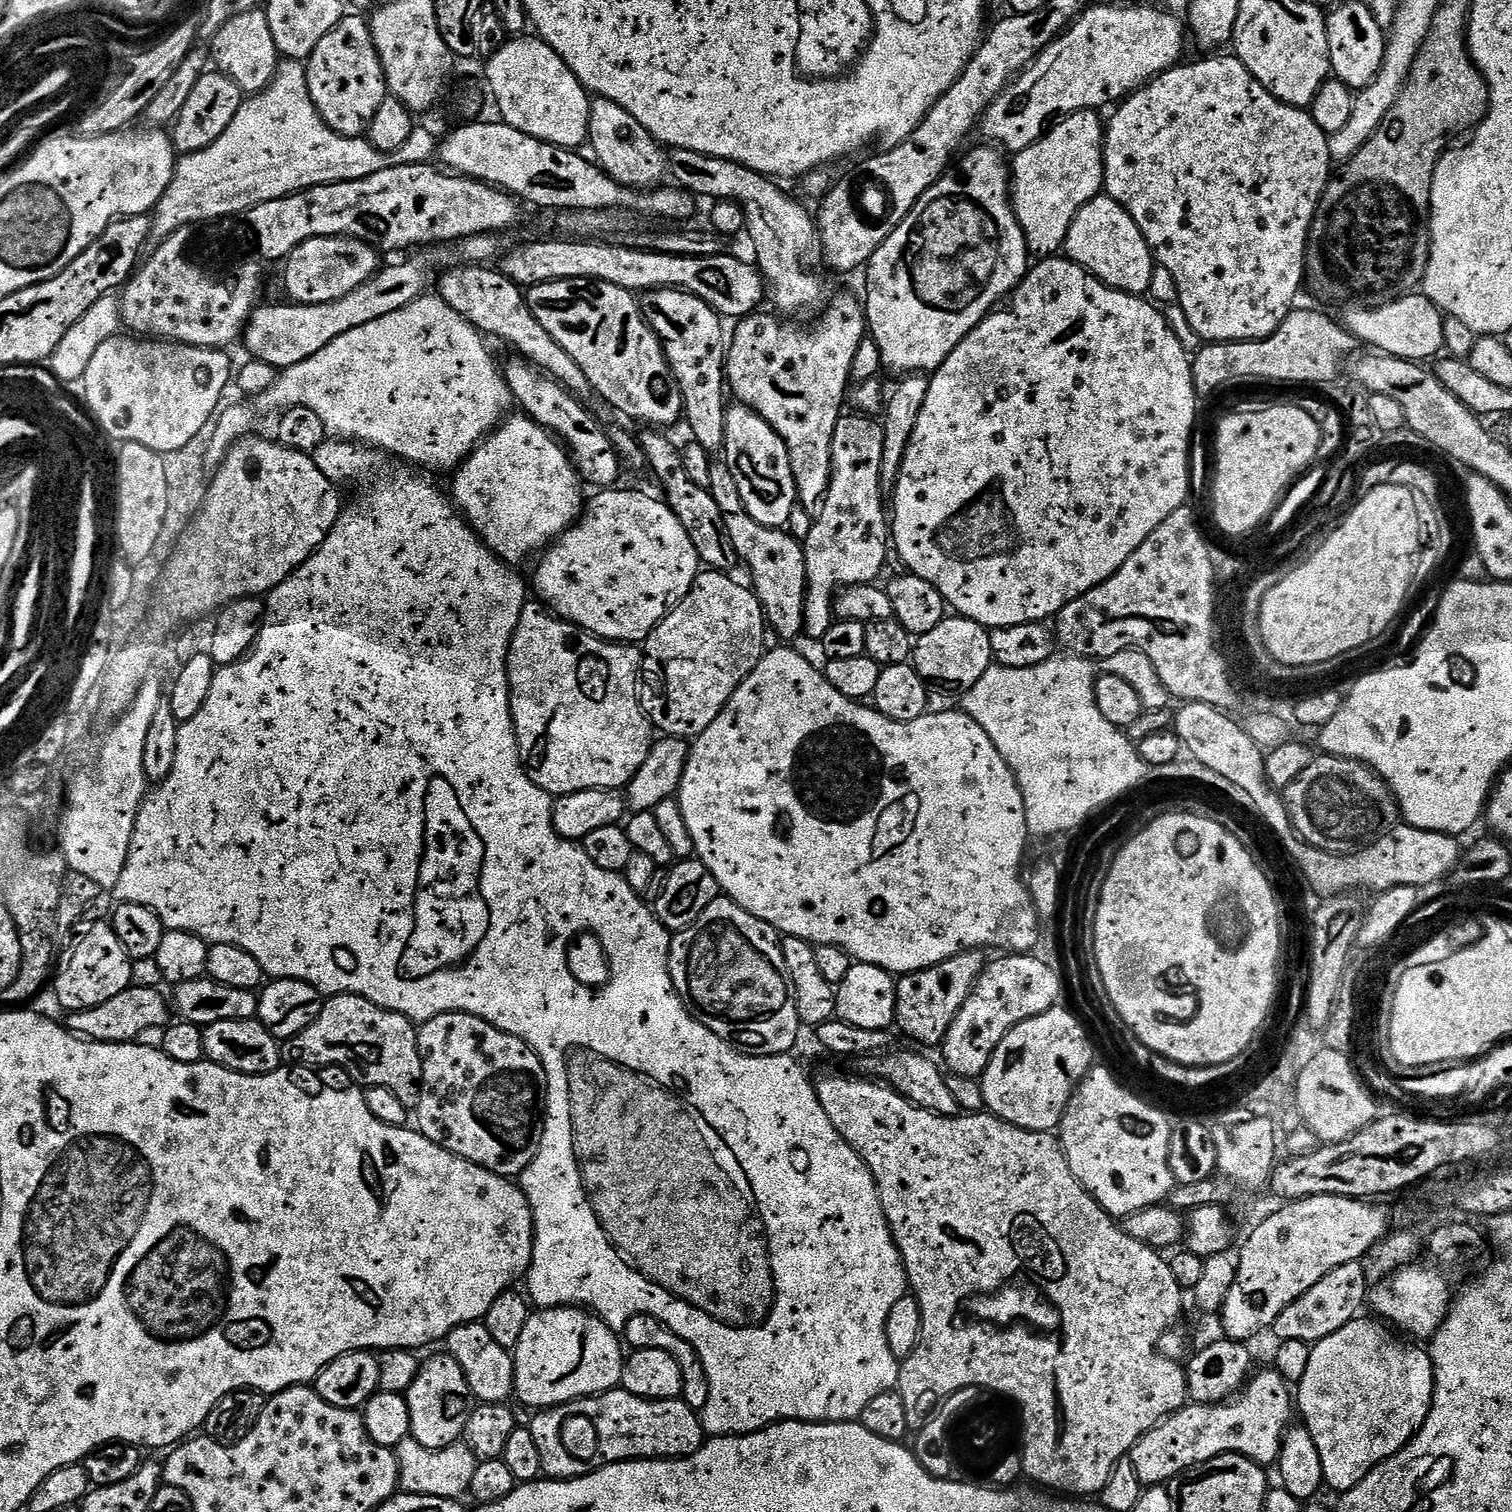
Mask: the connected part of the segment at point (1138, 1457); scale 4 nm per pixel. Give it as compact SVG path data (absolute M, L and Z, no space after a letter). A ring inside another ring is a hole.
M1277 1370L1270 1372L1257 1371L1244 1385L1242 1391L1233 1396L1231 1400L1225 1400L1223 1404L1197 1404L1189 1402L1177 1410L1168 1419L1156 1425L1140 1440L1131 1450L1132 1465L1134 1466L1141 1485L1164 1486L1177 1478L1183 1477L1190 1468L1197 1468L1200 1464L1210 1462L1219 1456L1235 1454L1250 1458L1261 1466L1275 1465L1280 1457L1285 1433L1293 1423L1294 1416L1294 1388L1282 1373Z

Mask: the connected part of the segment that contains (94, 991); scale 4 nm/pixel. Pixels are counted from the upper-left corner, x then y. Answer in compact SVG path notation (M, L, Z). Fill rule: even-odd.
M111 923L96 924L77 942L76 949L68 960L68 969L61 976L59 973L55 977L56 1000L68 1014L102 1006L102 1002L110 1002L110 998L122 994L122 990L133 987L132 964L132 956L126 946L122 946Z

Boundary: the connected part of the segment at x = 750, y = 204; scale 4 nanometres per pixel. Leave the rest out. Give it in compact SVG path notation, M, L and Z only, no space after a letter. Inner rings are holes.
M674 148L666 156L670 176L685 192L697 198L709 196L709 201L732 200L744 212L746 236L756 247L754 263L764 277L779 311L800 312L812 308L824 292L820 276L812 272L812 255L818 252L818 229L813 213L808 213L792 196L779 188L775 179L750 170L738 162L698 154L694 150Z

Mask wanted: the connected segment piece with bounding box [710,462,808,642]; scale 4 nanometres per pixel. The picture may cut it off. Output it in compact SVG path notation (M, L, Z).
M713 463L710 480L712 497L726 518L726 530L730 530L730 542L734 542L737 557L743 563L745 560L752 571L750 584L764 607L767 627L771 631L773 628L784 639L781 641L796 642L792 640L801 639L804 631L804 600L808 590L803 543L791 531L762 526L762 522L754 522L754 518L750 518L738 494L738 482L734 482L734 474L730 474L727 464Z

